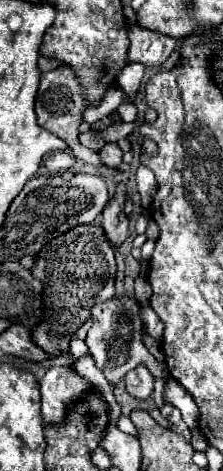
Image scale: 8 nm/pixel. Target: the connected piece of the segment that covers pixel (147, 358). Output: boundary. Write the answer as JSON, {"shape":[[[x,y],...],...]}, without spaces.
{"shape":[[[115,296],[103,304],[95,304],[91,308],[91,318],[93,318],[93,326],[87,332],[85,344],[89,346],[89,352],[97,364],[97,368],[103,370],[105,378],[113,384],[121,378],[125,378],[125,374],[131,368],[137,366],[149,366],[149,372],[155,378],[165,378],[167,370],[165,364],[159,362],[155,356],[149,354],[149,350],[143,344],[143,336],[141,336],[141,314],[139,314],[139,304],[135,298],[129,296]]]}

